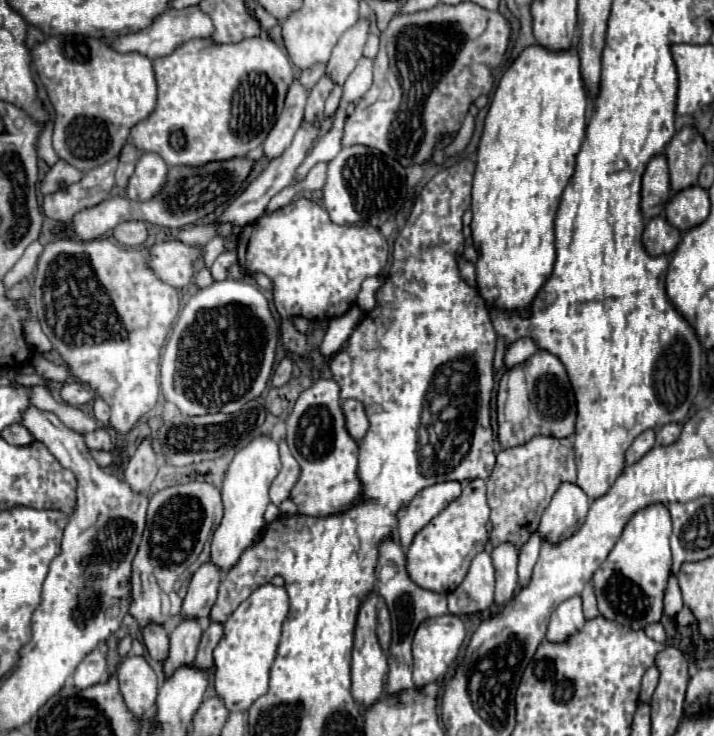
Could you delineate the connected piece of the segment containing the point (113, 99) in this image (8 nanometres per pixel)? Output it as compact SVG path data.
M50 36L32 48L32 62L56 110L52 136L54 150L58 158L78 168L80 172L88 172L118 156L128 140L132 126L146 120L156 106L156 80L150 58L136 52L120 54L112 50L106 42L100 42L98 38Z

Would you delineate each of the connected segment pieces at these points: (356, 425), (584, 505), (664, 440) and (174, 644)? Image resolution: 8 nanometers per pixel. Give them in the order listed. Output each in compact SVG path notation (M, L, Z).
M346 400L342 404L342 410L344 410L344 416L346 416L346 426L348 426L348 432L350 436L360 442L368 430L368 418L366 418L366 412L364 412L364 404L358 402L358 400Z
M562 484L546 512L542 514L538 534L544 542L560 542L580 530L586 512L590 508L590 498L576 484Z
M666 424L656 432L656 442L662 446L668 446L676 442L678 436L680 436L680 424Z
M186 618L176 626L176 630L170 634L168 658L164 660L166 676L172 676L176 670L180 670L180 666L194 664L200 636L202 636L202 630L198 626L198 620L194 620L194 618Z

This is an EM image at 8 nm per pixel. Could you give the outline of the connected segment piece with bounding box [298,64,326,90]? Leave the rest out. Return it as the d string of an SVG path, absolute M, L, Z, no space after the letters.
M318 64L318 66L312 66L312 68L308 68L308 70L302 70L300 72L300 84L306 88L306 90L310 90L322 76L324 76L324 64Z

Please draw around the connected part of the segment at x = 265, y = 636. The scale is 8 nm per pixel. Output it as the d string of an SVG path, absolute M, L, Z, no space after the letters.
M264 584L256 588L246 602L224 624L224 636L214 650L214 684L218 696L230 712L248 710L268 692L270 668L276 658L282 622L288 616L288 594L284 586Z

